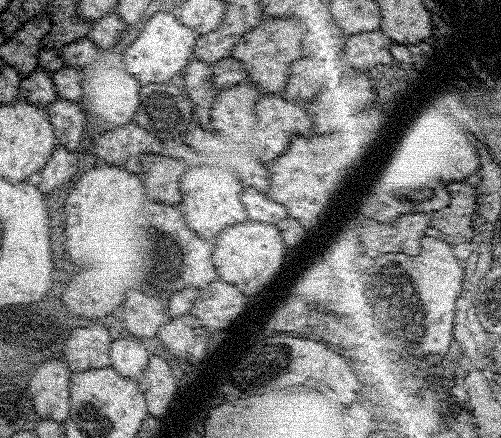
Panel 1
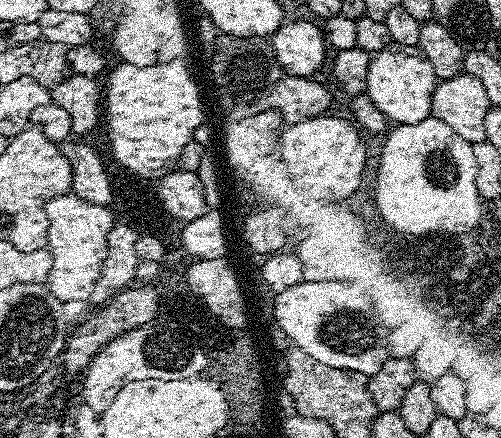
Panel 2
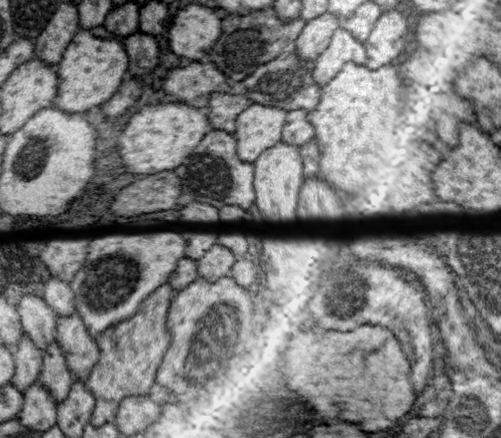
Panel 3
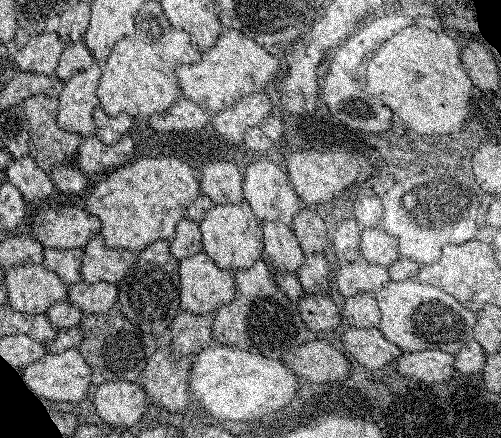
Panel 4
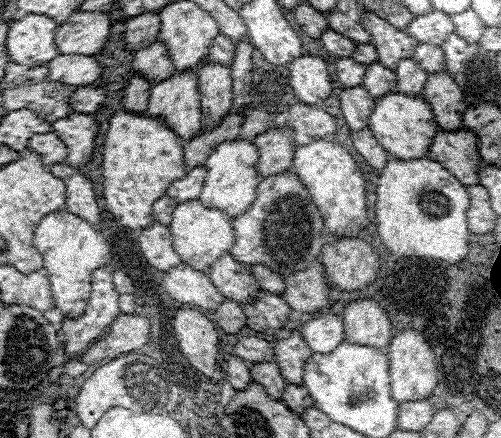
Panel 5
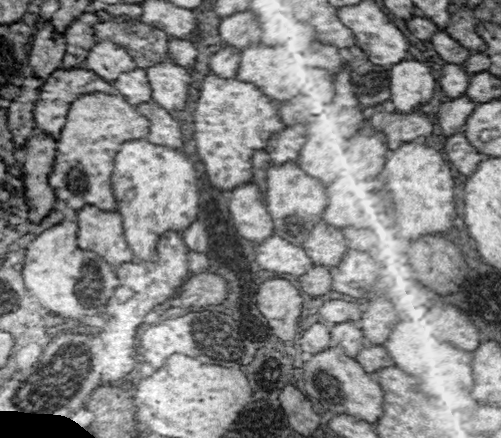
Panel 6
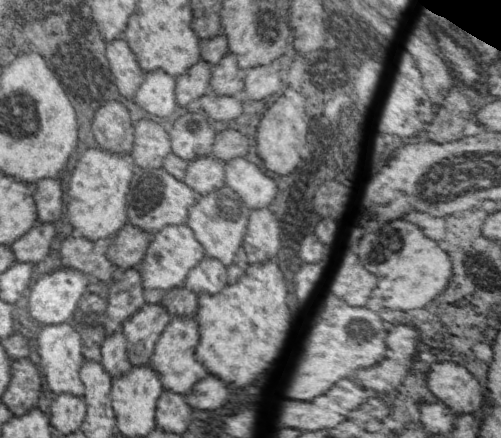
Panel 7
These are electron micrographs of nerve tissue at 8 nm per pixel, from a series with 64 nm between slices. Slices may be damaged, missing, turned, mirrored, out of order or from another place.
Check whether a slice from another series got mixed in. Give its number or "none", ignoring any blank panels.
none

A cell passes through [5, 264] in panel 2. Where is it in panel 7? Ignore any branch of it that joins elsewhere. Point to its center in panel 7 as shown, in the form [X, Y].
[351, 282]

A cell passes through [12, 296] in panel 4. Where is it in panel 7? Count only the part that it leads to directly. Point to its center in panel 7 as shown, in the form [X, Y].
[134, 398]

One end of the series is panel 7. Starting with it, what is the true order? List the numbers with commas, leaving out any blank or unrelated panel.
7, 6, 5, 1, 2, 3, 4

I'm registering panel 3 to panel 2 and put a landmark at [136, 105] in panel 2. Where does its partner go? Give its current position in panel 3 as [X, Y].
[369, 114]

